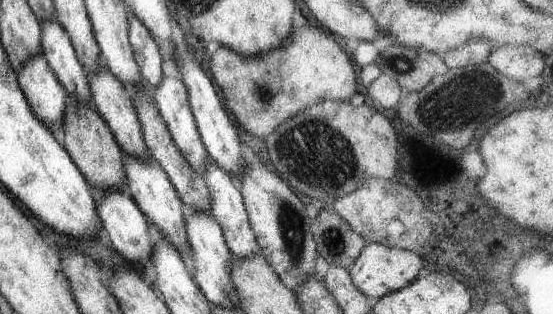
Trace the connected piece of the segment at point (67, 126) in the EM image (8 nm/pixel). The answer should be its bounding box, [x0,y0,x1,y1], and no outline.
[61,93,124,191]

